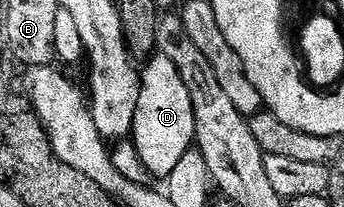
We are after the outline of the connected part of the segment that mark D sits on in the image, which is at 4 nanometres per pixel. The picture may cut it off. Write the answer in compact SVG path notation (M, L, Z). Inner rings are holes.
M160 52L155 53L145 66L141 71L142 91L140 104L136 104L132 141L136 144L136 152L140 152L140 160L144 160L144 168L148 168L155 179L164 180L172 168L180 164L180 156L187 154L196 142L192 96L188 96L188 88L180 72L176 72L176 64Z

